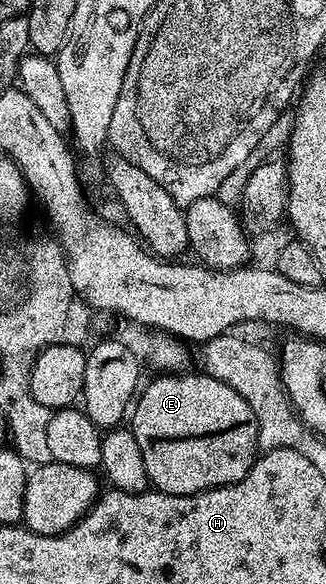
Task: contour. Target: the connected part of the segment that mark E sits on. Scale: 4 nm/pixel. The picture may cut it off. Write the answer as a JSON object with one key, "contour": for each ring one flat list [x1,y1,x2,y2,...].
{"contour":[[167,372,155,376,138,391,129,414,129,429,145,459,148,483,160,494,200,494,229,484,237,484,249,473,257,457,257,420,253,408,221,380,202,372]]}

